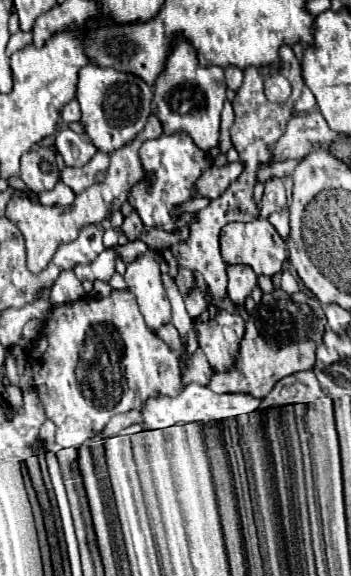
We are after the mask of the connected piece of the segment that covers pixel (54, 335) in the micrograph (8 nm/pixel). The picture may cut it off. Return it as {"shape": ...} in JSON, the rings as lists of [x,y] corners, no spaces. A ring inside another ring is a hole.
{"shape":[[[112,290],[110,296],[100,300],[80,298],[54,306],[28,352],[28,362],[32,366],[32,388],[40,396],[46,418],[56,424],[56,444],[62,448],[82,446],[88,438],[100,434],[114,414],[142,410],[144,402],[154,396],[178,396],[182,386],[178,356],[146,326],[130,290]]]}

